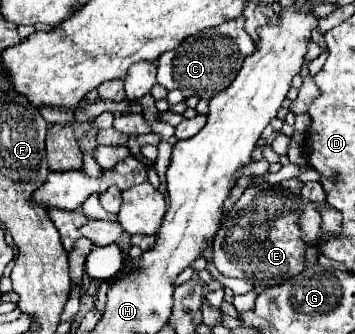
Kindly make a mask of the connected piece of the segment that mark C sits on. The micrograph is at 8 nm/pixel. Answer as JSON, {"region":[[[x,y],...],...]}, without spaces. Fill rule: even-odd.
{"region":[[[243,17],[237,21],[225,21],[217,27],[203,29],[201,33],[187,37],[177,49],[163,53],[163,57],[157,61],[157,83],[167,91],[179,89],[185,99],[193,95],[199,99],[209,99],[215,97],[215,93],[227,89],[227,85],[231,85],[235,79],[235,73],[239,73],[243,61],[255,51],[255,43],[243,25]]]}

